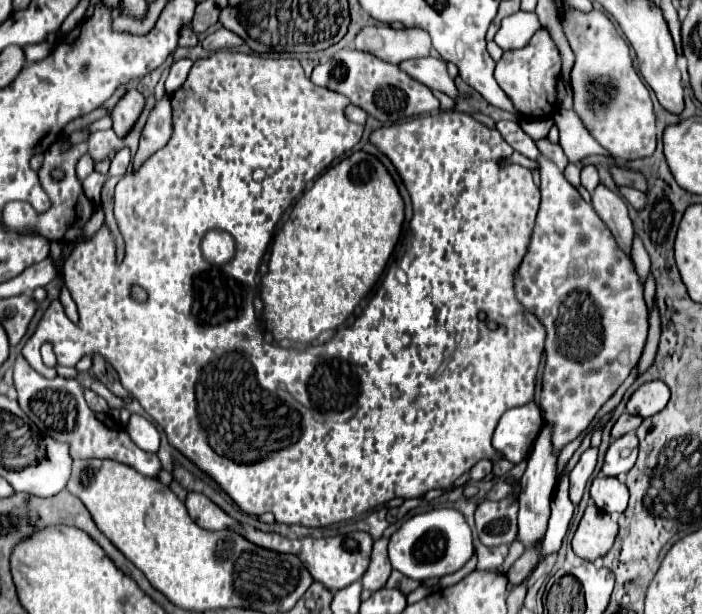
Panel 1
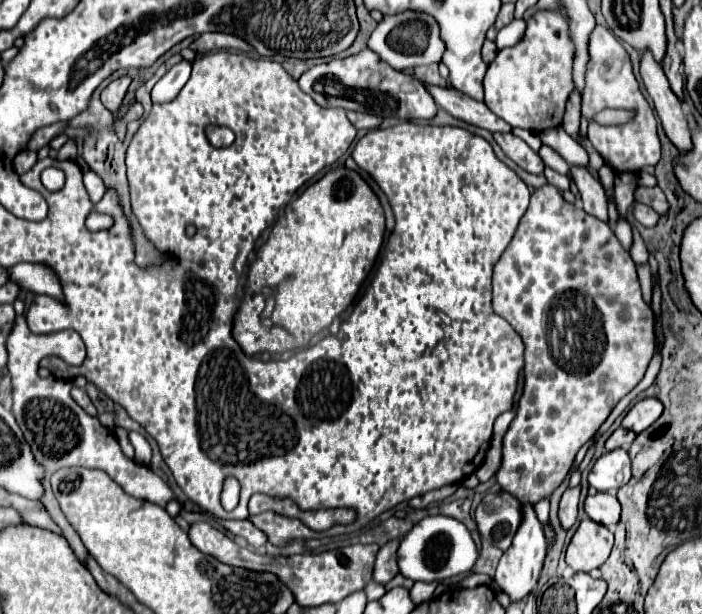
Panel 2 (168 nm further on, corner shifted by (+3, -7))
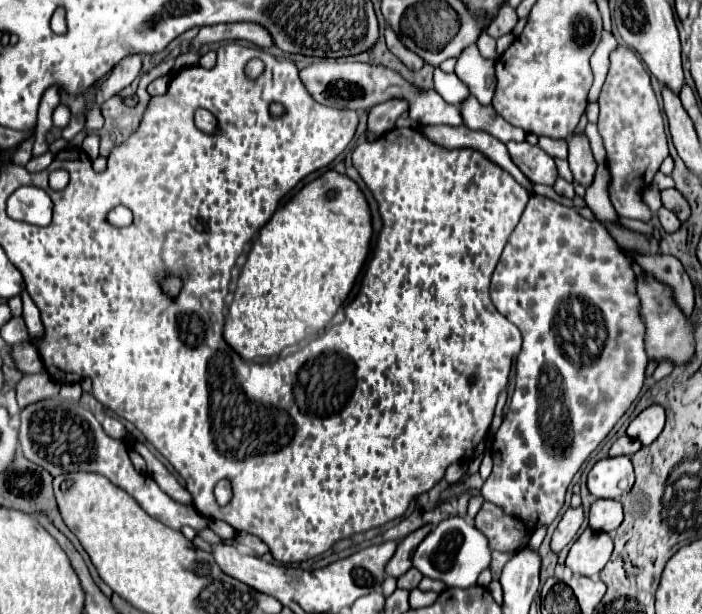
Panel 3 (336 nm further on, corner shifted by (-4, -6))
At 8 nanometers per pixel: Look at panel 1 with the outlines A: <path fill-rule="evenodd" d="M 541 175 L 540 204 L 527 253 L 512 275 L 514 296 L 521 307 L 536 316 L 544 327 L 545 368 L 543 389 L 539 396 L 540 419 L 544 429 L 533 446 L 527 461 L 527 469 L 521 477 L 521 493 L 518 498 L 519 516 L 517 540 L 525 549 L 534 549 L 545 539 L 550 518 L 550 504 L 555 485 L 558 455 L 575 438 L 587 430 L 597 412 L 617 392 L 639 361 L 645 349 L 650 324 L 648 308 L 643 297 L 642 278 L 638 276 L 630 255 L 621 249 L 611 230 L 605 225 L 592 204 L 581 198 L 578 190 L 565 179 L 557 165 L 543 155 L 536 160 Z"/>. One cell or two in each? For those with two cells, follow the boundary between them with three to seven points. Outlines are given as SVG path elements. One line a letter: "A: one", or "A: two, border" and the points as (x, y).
A: two, border (544, 426), (549, 429), (551, 450), (557, 455)

